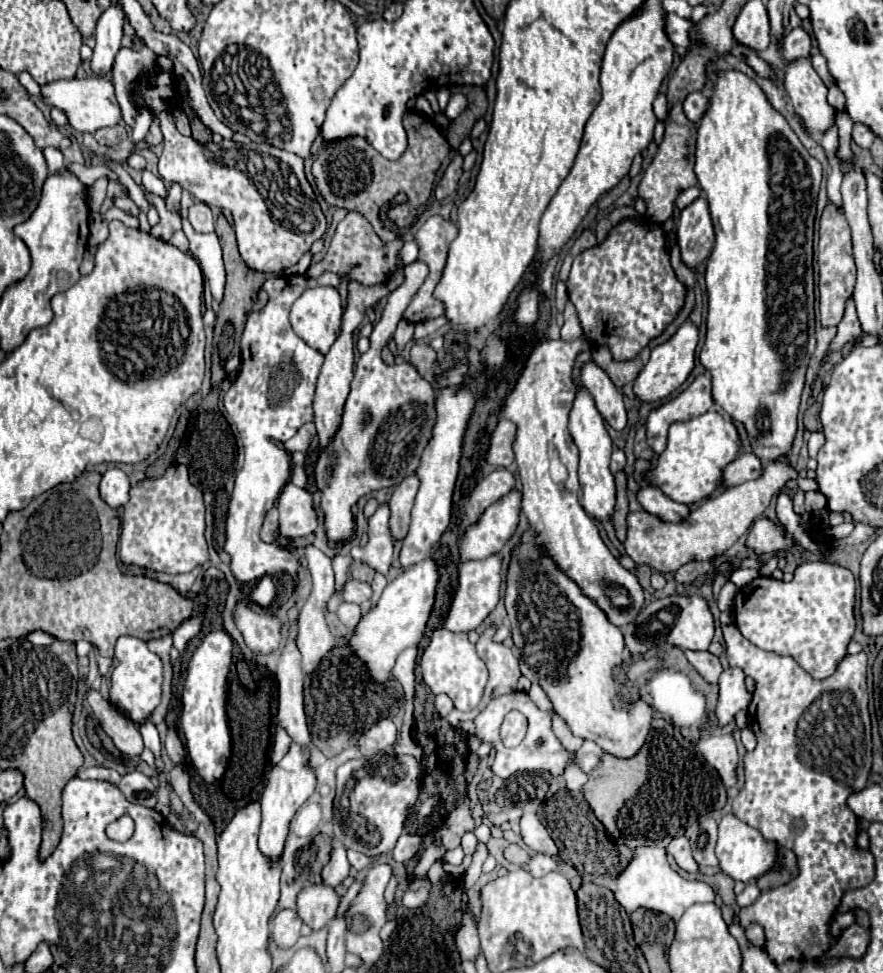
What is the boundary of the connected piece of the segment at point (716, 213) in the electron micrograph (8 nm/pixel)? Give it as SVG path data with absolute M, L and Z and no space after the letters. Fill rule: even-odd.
M723 71L717 77L717 83L713 87L711 107L703 115L699 123L699 137L697 137L697 161L695 161L695 175L699 179L701 189L705 191L713 227L715 227L715 245L707 261L707 291L709 291L709 311L707 311L707 335L703 349L699 353L701 365L711 373L713 377L713 401L731 417L733 423L741 423L751 439L753 453L761 461L777 459L781 455L787 455L797 431L797 411L801 401L801 391L805 385L805 371L809 365L809 359L815 351L815 285L813 285L813 223L815 223L815 207L817 207L817 193L823 177L821 163L807 153L807 149L801 145L797 135L791 131L785 117L771 107L761 87L749 79L747 75L739 71Z

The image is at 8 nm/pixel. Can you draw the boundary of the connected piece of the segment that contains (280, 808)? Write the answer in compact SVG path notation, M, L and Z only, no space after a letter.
M291 743L285 757L271 769L265 791L261 795L261 807L263 807L263 821L261 821L261 833L259 833L259 849L263 855L271 859L281 859L289 821L297 813L297 809L313 795L315 791L315 771L309 761L309 749L299 743Z

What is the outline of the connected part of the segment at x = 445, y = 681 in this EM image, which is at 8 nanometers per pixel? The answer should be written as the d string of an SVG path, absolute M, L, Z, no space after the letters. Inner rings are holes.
M445 627L435 629L431 643L425 649L419 665L421 665L423 681L431 687L435 695L439 693L449 695L459 711L471 711L479 705L485 689L487 671L485 671L485 663L477 657L475 645L469 643L467 635L453 635Z

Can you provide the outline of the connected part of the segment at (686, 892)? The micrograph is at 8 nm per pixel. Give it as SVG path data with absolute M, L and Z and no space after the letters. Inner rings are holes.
M637 847L633 851L631 861L627 867L617 875L617 885L613 889L615 899L619 905L631 914L635 909L651 909L651 911L661 911L675 921L685 913L695 903L709 903L715 899L713 889L703 883L703 881L687 881L683 879L677 871L671 869L671 865L665 859L665 849L663 847Z

